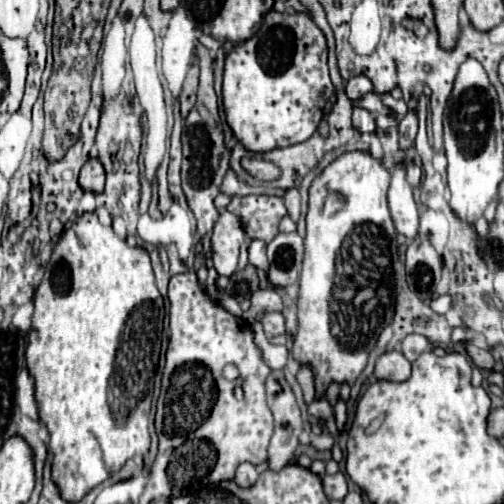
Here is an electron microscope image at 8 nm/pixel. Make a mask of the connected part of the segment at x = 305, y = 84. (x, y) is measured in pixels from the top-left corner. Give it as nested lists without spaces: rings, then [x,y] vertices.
[[[270,10],[254,38],[250,38],[250,42],[238,42],[226,56],[222,86],[226,120],[234,136],[252,152],[268,152],[308,140],[316,132],[332,94],[334,86],[328,74],[326,36],[306,12],[286,14]]]

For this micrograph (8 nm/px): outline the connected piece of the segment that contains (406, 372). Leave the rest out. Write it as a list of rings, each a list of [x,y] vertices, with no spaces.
[[[392,350],[382,354],[376,360],[374,376],[378,380],[390,380],[390,382],[404,382],[410,376],[410,362],[402,356],[402,352]]]

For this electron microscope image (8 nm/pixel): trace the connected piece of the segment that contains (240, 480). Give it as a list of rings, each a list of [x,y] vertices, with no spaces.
[[[244,462],[244,464],[240,464],[240,466],[236,468],[236,478],[234,478],[234,482],[236,482],[238,486],[250,488],[256,480],[258,480],[258,470],[256,470],[254,464]]]

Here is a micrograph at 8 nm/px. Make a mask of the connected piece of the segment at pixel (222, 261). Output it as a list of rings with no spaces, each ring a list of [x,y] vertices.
[[[228,210],[220,212],[220,218],[212,234],[212,260],[220,276],[232,276],[238,268],[240,244],[246,240],[240,220]]]

